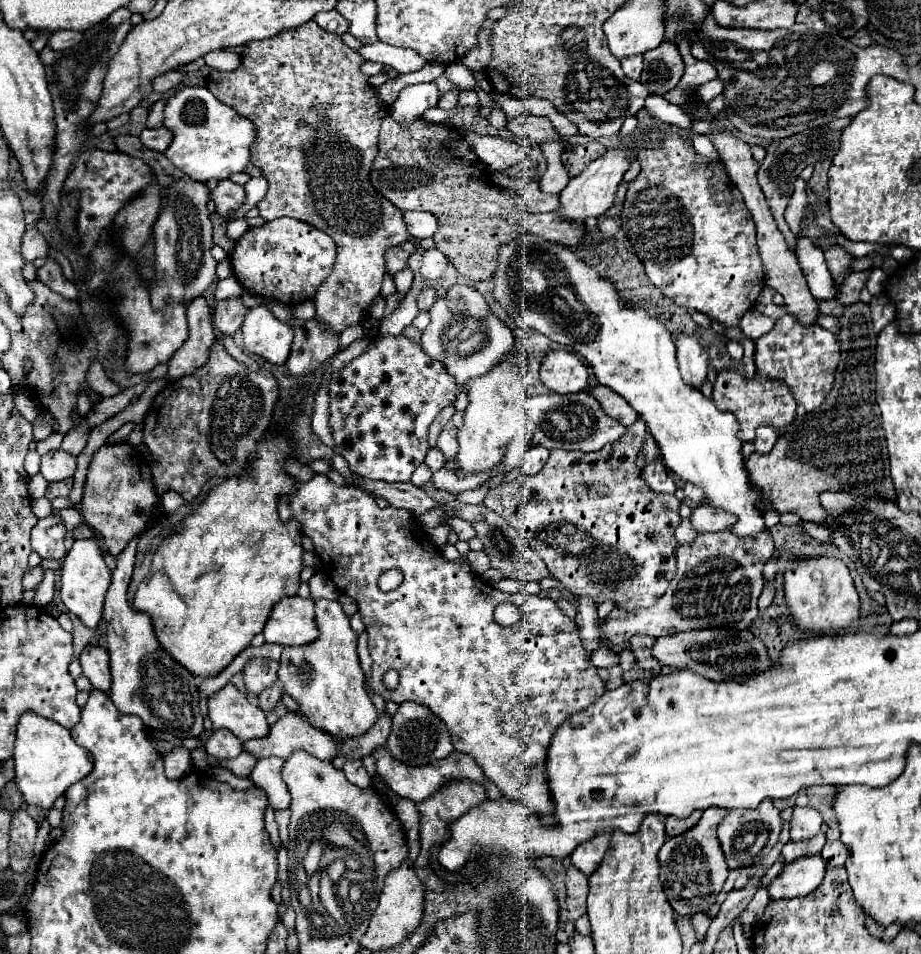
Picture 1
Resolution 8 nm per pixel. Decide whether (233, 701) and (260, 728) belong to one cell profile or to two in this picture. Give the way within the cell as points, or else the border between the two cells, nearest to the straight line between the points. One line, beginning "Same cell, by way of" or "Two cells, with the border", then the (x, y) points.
Same cell, by way of (246, 708)

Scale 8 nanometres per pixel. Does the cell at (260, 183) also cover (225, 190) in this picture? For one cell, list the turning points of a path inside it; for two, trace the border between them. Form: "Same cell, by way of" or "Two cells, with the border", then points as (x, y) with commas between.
Two cells, with the border (226, 219), (226, 217), (234, 215), (234, 213), (240, 211), (240, 209), (242, 209), (242, 207), (245, 205), (246, 192), (244, 186)

